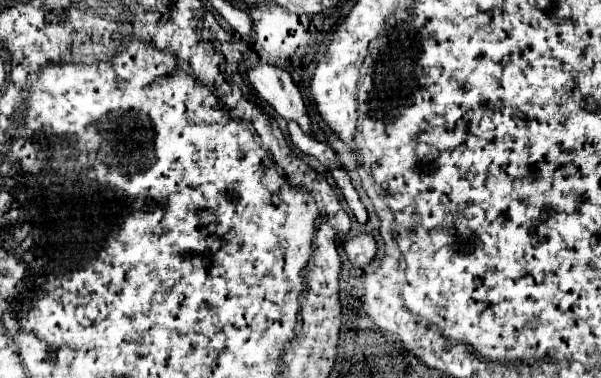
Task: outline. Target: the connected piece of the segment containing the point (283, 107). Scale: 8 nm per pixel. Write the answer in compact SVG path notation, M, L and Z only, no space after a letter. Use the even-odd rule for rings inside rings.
M256 62L254 66L250 66L246 70L246 76L248 76L252 88L258 92L258 96L264 102L268 102L284 120L294 120L300 124L300 128L306 130L306 134L312 134L310 120L304 110L302 94L294 86L294 82L286 70Z

